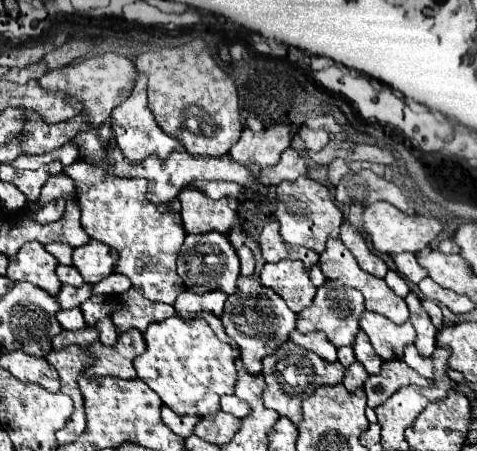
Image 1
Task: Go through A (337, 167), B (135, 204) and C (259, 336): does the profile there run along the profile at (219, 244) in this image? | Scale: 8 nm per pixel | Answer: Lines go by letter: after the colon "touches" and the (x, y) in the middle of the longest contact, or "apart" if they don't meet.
A: apart
B: touches (176, 264)
C: touches (235, 285)

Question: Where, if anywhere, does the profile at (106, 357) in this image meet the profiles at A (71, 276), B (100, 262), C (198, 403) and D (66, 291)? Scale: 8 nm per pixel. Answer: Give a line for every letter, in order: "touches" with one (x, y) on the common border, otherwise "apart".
A: apart
B: apart
C: touches (139, 354)
D: apart

